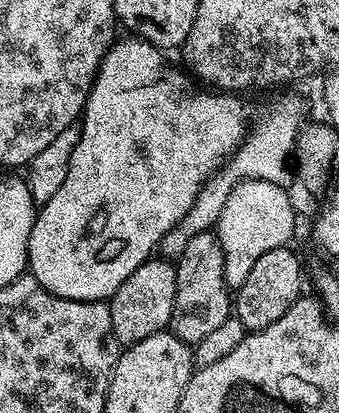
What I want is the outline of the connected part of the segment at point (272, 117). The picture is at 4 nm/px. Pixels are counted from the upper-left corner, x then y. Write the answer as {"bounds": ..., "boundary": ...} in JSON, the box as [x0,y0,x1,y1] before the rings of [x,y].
{"bounds":[158,96,305,258],"boundary":[[[284,96],[273,108],[266,109],[261,114],[260,121],[251,125],[248,135],[240,143],[239,150],[225,160],[219,172],[201,187],[194,206],[190,206],[187,214],[165,234],[158,245],[159,251],[165,257],[179,258],[182,250],[186,250],[186,242],[190,242],[194,234],[202,234],[215,225],[216,219],[222,214],[222,206],[226,206],[226,198],[230,198],[230,190],[234,190],[234,186],[238,186],[242,181],[265,180],[285,186],[291,185],[291,180],[294,180],[294,168],[290,161],[293,159],[296,139],[305,120],[304,100],[300,96]]]}

